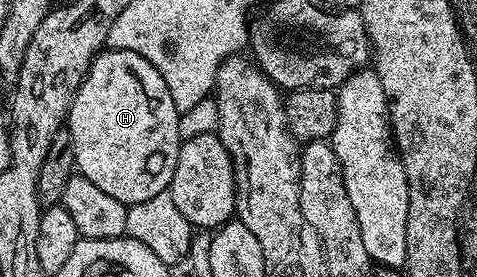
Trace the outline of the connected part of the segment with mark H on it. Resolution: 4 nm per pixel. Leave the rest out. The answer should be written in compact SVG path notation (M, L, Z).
M122 48L103 50L91 62L68 114L67 127L73 139L76 171L126 206L155 198L170 187L175 174L183 141L179 132L180 118L167 82L163 82L163 74L159 74L147 58Z

